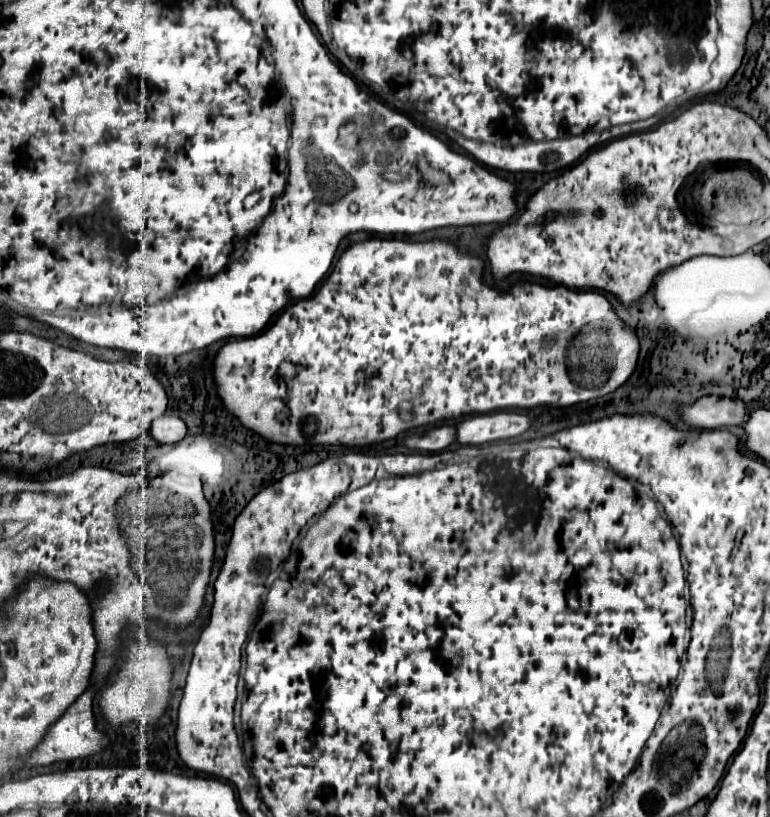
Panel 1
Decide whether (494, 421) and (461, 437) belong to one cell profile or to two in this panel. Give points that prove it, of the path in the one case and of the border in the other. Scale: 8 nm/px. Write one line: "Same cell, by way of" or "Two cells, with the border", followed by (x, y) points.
Same cell, by way of (469, 431)

